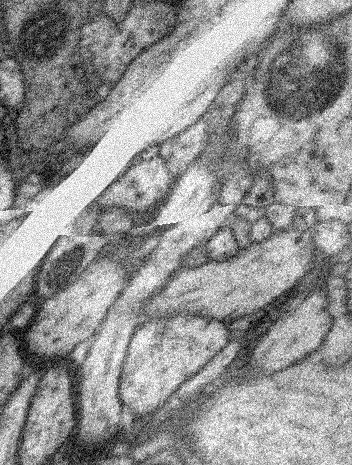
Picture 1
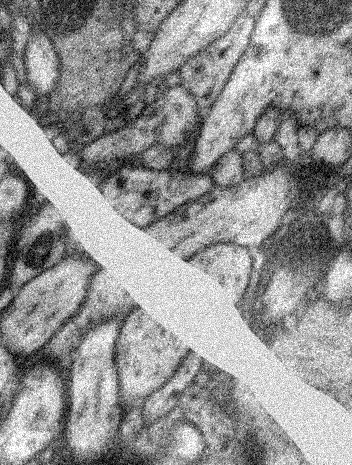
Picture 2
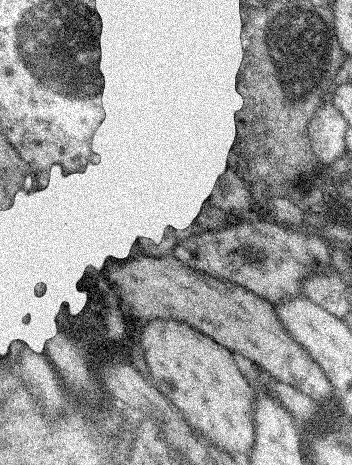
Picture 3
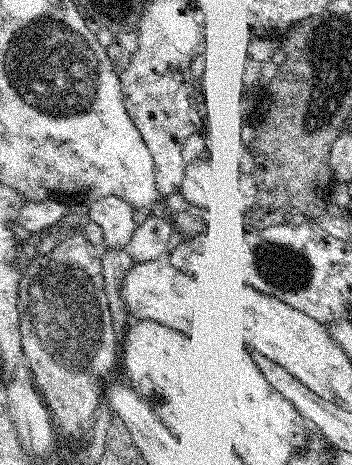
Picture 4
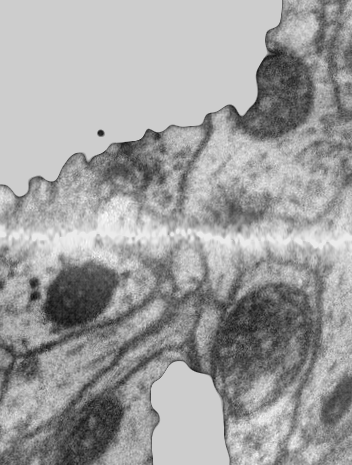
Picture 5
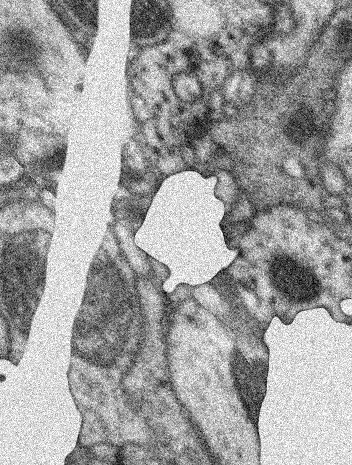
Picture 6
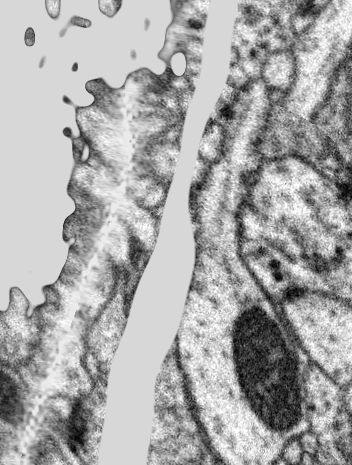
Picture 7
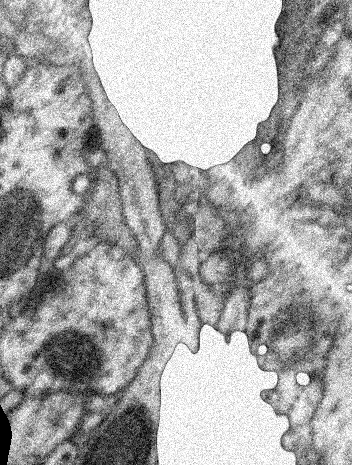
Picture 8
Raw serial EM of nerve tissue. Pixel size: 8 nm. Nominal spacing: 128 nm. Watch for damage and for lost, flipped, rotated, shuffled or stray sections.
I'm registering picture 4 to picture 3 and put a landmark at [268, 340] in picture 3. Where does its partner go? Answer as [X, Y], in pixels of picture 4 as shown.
[298, 348]

